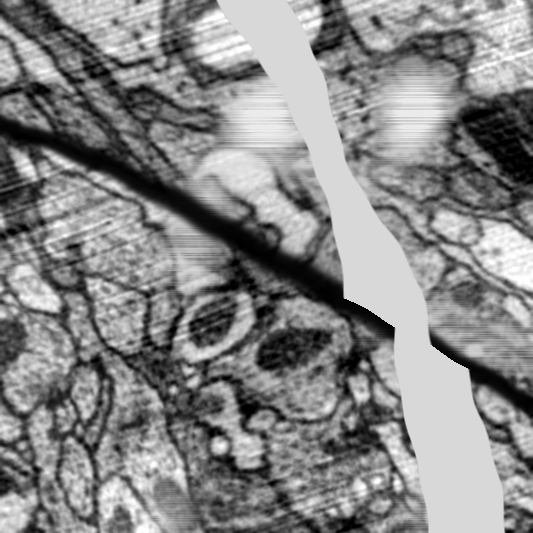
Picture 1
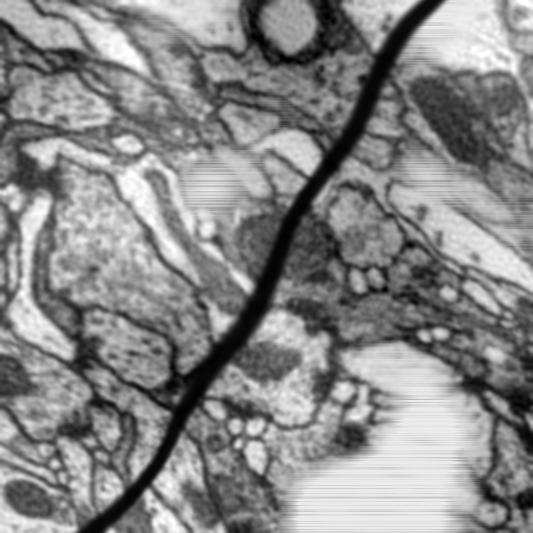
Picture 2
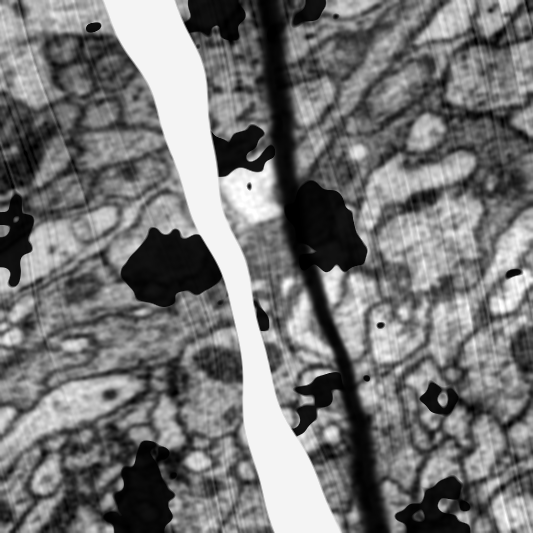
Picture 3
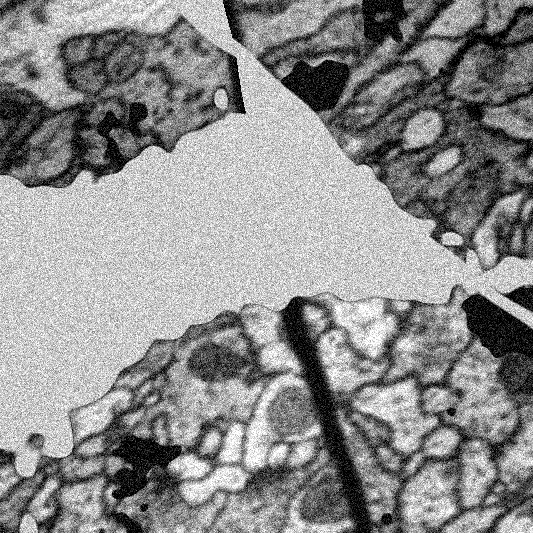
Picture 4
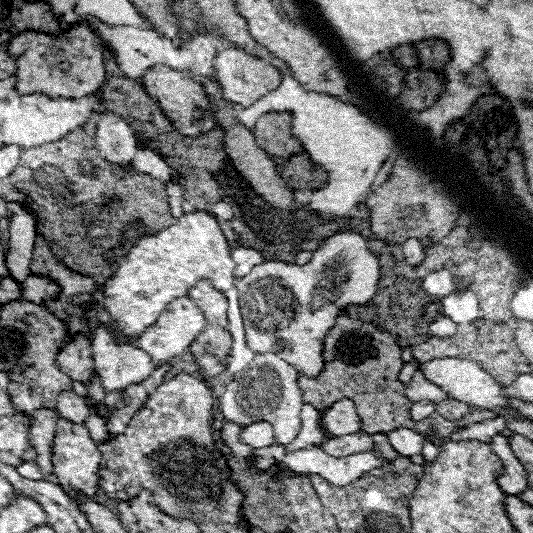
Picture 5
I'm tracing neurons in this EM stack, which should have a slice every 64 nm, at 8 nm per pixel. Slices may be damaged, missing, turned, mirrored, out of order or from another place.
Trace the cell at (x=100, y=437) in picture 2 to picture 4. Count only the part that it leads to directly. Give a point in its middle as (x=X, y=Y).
(x=394, y=404)

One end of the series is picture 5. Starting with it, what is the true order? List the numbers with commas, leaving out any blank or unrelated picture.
5, 4, 3, 1, 2

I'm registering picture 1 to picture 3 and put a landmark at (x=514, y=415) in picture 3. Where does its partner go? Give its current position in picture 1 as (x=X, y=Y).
(x=16, y=402)

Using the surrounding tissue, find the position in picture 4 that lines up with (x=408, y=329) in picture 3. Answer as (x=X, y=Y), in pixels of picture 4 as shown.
(x=372, y=356)

